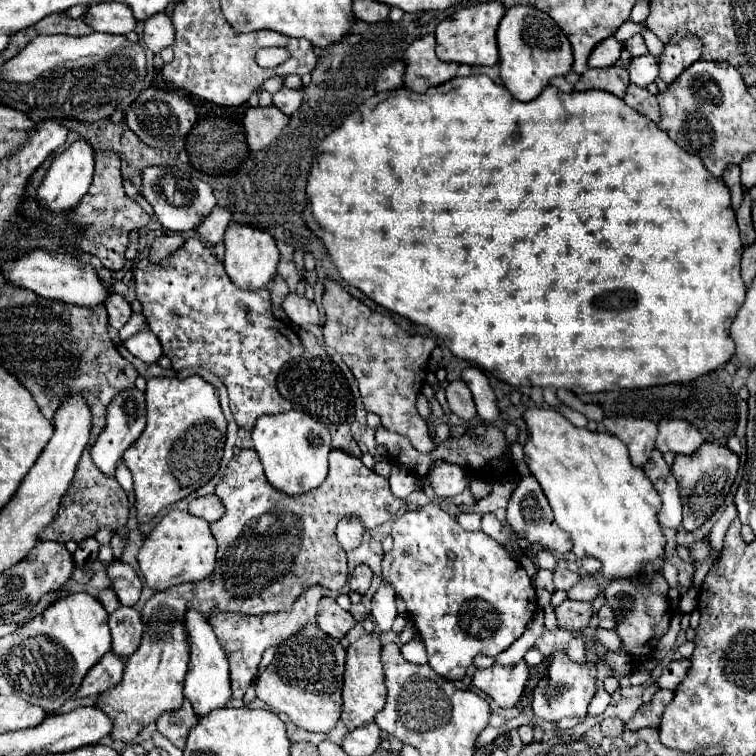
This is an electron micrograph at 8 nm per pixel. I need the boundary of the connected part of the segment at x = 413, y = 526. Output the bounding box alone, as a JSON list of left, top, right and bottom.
[381,504,537,680]

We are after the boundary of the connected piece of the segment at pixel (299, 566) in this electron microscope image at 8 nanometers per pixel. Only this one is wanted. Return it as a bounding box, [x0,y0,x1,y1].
[97,450,407,744]

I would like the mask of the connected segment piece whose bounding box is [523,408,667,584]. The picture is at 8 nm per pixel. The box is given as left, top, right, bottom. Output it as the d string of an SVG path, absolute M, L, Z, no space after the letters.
M529 408L525 412L525 422L527 422L527 428L531 430L531 438L527 440L527 444L523 446L523 452L525 452L525 460L527 460L527 466L531 470L531 474L539 480L551 508L553 508L553 514L555 514L555 522L559 524L561 530L569 532L571 540L573 540L573 552L575 554L581 554L581 556L593 556L601 562L601 570L603 570L603 576L607 580L633 580L633 582L641 582L643 584L649 584L653 580L655 574L659 574L663 570L663 564L665 564L665 546L667 546L667 538L663 536L663 530L661 530L661 524L659 524L659 518L657 518L657 510L661 506L661 498L653 486L651 480L647 480L643 468L637 468L631 464L629 460L629 454L627 454L627 448L625 444L611 436L611 434L605 434L605 432L589 432L587 428L577 428L573 426L563 414L555 412L555 410L543 410L543 408Z

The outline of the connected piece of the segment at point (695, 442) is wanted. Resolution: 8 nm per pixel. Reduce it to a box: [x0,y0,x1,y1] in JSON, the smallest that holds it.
[657,420,705,454]

